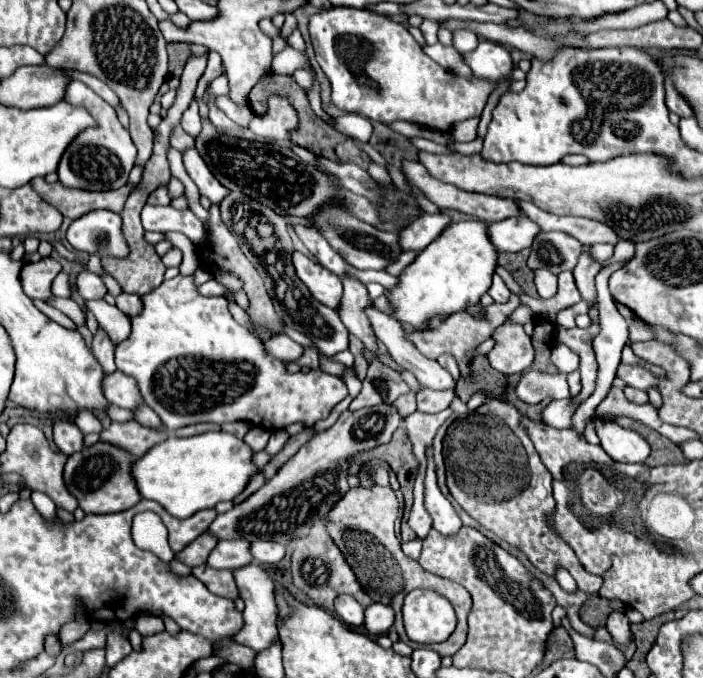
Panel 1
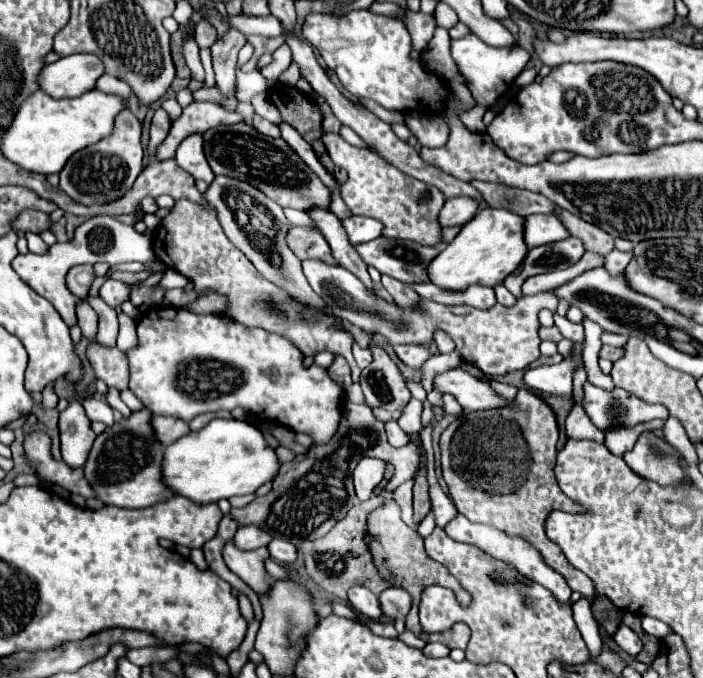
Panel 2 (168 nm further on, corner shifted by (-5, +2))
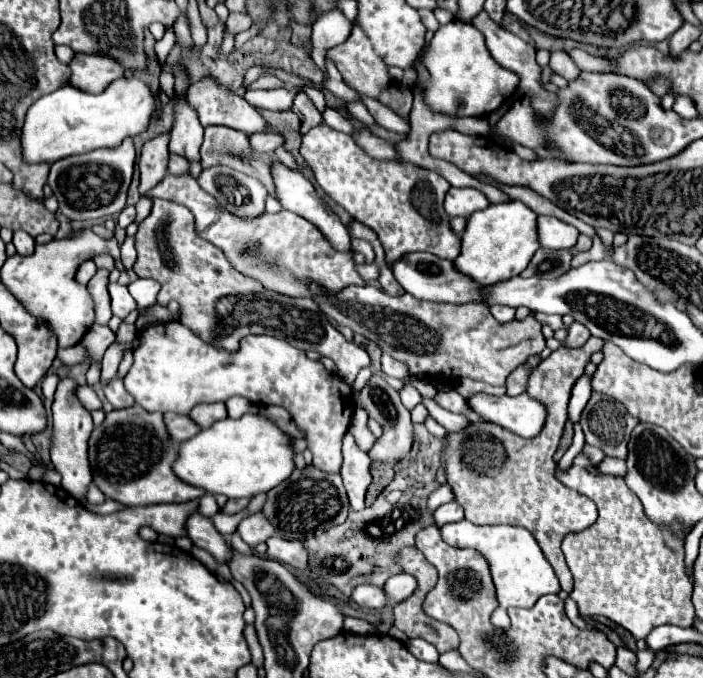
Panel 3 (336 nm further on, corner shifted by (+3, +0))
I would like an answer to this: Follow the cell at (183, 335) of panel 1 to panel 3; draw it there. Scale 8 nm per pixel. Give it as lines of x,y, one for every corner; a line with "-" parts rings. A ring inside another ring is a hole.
165,322
147,328
141,336
141,346
135,350
135,362
131,370
125,376
125,388
129,394
133,394
135,402
143,406
149,412
177,412
177,414
189,414
193,406
201,402
225,402
231,396
245,396
253,404
275,404
285,406
301,430
307,434
309,450
313,454
315,468
339,474
343,456
341,456
341,438
349,428
351,416
355,412
355,400
353,400
353,388
339,378
333,372
327,372
321,362
309,360
303,350
291,346
287,340
275,338
275,336
245,336
241,340
241,348
237,352
217,350
215,346
201,342
189,328
185,328
181,322

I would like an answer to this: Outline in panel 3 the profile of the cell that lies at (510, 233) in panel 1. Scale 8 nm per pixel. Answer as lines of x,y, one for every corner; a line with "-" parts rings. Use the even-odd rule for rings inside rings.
539,216
539,242
543,248
563,250
575,246
579,230
555,216

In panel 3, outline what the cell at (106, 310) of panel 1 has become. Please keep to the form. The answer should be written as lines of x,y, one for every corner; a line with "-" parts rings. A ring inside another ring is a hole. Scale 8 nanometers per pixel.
111,344
109,350
103,356
103,370
101,370
101,384
105,384
107,380
111,380
117,374
117,366
119,360
123,356
123,350
131,348
131,344

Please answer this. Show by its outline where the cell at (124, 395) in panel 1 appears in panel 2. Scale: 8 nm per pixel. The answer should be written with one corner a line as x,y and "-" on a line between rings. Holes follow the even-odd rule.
93,344
89,346
87,356
97,372
97,378
103,380
109,388
115,388
119,392
129,388
129,364
121,350

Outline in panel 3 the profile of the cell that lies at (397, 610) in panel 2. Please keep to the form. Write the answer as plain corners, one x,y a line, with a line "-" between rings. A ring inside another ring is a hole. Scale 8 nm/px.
399,572
399,574
391,576
383,588
389,594
389,604
393,606
393,604
409,598
409,594
413,594
413,590
417,588
417,580
415,580
415,576
407,574
407,572

